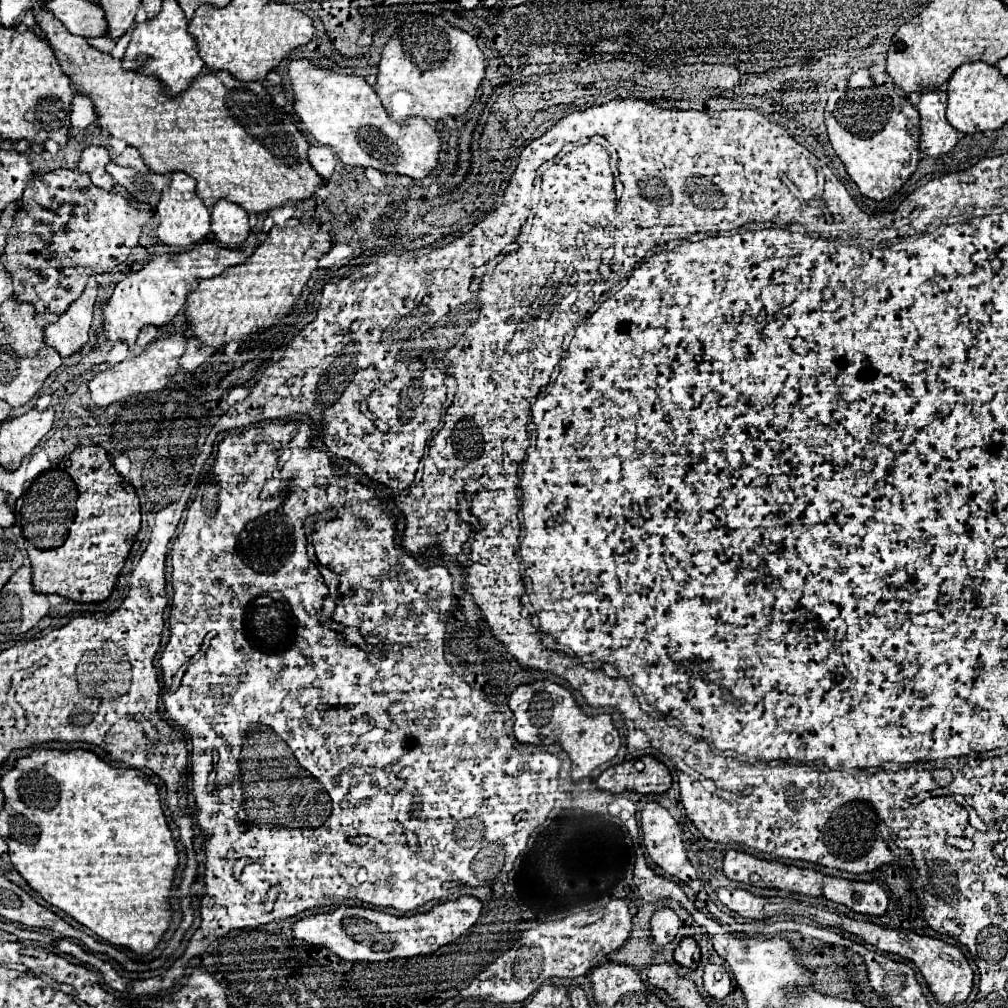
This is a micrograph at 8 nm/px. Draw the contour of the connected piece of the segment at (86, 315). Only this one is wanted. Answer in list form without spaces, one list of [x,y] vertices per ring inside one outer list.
[[[90,277],[82,297],[70,305],[70,313],[64,313],[58,323],[50,323],[44,329],[46,343],[54,347],[62,359],[78,353],[88,343],[88,331],[92,325],[92,307],[96,301],[98,285]]]

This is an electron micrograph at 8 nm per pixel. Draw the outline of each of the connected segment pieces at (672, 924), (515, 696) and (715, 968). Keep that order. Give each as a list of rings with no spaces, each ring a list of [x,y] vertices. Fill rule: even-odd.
[[[668,907],[664,909],[658,909],[652,917],[652,923],[650,923],[650,937],[654,939],[656,945],[668,945],[676,939],[678,935],[678,929],[680,929],[680,919],[676,917],[676,913]]]
[[[534,681],[530,685],[520,685],[510,697],[510,709],[516,717],[514,737],[522,745],[550,745],[558,743],[572,761],[572,781],[584,781],[602,763],[616,757],[620,747],[618,729],[614,727],[610,715],[588,717],[576,705],[572,693],[552,681]]]
[[[706,965],[704,969],[704,991],[714,1001],[724,999],[730,993],[730,975],[722,965]]]

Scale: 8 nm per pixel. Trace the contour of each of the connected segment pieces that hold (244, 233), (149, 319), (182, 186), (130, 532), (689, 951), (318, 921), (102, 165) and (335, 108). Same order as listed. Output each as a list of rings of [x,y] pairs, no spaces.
[[[226,199],[218,201],[212,207],[212,233],[228,247],[242,247],[250,233],[248,213]]]
[[[200,243],[186,253],[174,255],[158,255],[148,261],[138,273],[128,273],[124,281],[120,281],[102,307],[104,317],[104,335],[110,341],[124,341],[132,349],[140,329],[154,325],[168,325],[180,309],[186,305],[188,293],[192,293],[202,279],[216,277],[224,273],[224,269],[246,261],[246,255],[238,249],[216,249],[216,243]]]
[[[174,173],[172,183],[162,191],[162,199],[158,203],[158,217],[160,225],[156,229],[158,239],[164,245],[172,247],[188,247],[204,239],[210,231],[210,211],[202,203],[202,199],[196,195],[196,181],[190,175],[184,173]]]
[[[98,445],[78,447],[60,461],[60,467],[72,477],[78,489],[76,515],[64,545],[46,551],[38,549],[40,553],[28,553],[32,587],[36,593],[56,593],[78,603],[102,603],[110,597],[140,531],[138,495]]]
[[[684,937],[676,951],[674,951],[674,961],[680,965],[680,967],[686,967],[686,969],[696,969],[700,965],[700,949],[696,945],[696,941],[692,937]]]
[[[460,897],[458,901],[448,901],[436,905],[428,913],[418,913],[410,917],[396,917],[378,909],[366,907],[338,907],[332,913],[310,915],[294,923],[294,937],[310,943],[322,945],[332,953],[348,961],[388,961],[388,959],[410,959],[418,955],[432,955],[440,947],[454,943],[472,925],[476,925],[482,911],[482,903],[476,897]]]
[[[88,147],[82,151],[82,157],[80,157],[80,163],[78,163],[78,171],[80,173],[86,173],[90,177],[90,181],[100,187],[100,189],[106,189],[106,191],[112,191],[114,187],[114,181],[112,177],[106,173],[106,165],[110,161],[110,155],[104,147]]]
[[[306,59],[290,61],[288,75],[292,79],[292,89],[296,95],[296,101],[294,101],[296,115],[302,119],[306,129],[316,137],[320,145],[334,147],[342,163],[352,165],[352,167],[372,167],[382,173],[406,175],[412,179],[424,179],[432,173],[432,169],[436,169],[440,153],[442,153],[442,141],[440,141],[438,131],[422,117],[408,117],[404,121],[392,121],[386,109],[382,107],[376,91],[362,77],[330,73],[326,69],[316,67],[314,63]]]

